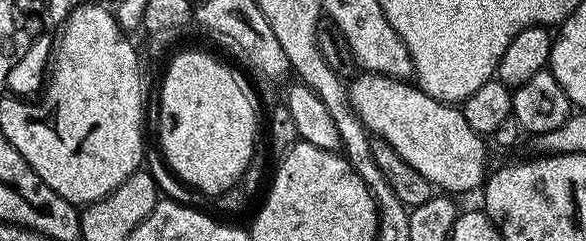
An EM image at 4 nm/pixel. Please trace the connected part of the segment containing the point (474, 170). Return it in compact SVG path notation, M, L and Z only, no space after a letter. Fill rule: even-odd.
M366 72L350 79L349 97L364 128L374 137L385 140L393 148L393 152L397 152L397 156L401 156L401 160L409 164L409 168L417 168L417 172L421 172L421 176L425 176L425 180L429 180L436 191L458 196L457 194L467 194L470 190L478 191L482 187L489 173L487 146L483 143L486 141L484 135L469 128L458 105L438 102L410 81Z

